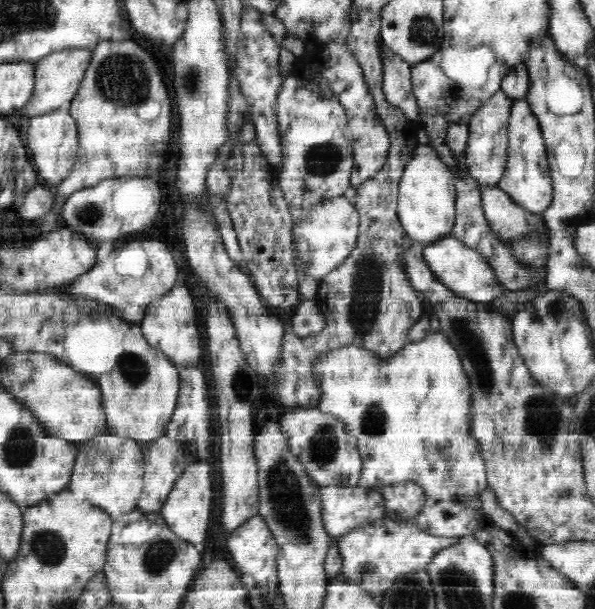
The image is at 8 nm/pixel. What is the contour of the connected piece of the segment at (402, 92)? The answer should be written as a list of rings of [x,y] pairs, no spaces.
[[[381,45],[383,56],[383,93],[389,103],[411,120],[419,119],[419,106],[412,90],[411,66],[387,46]]]

